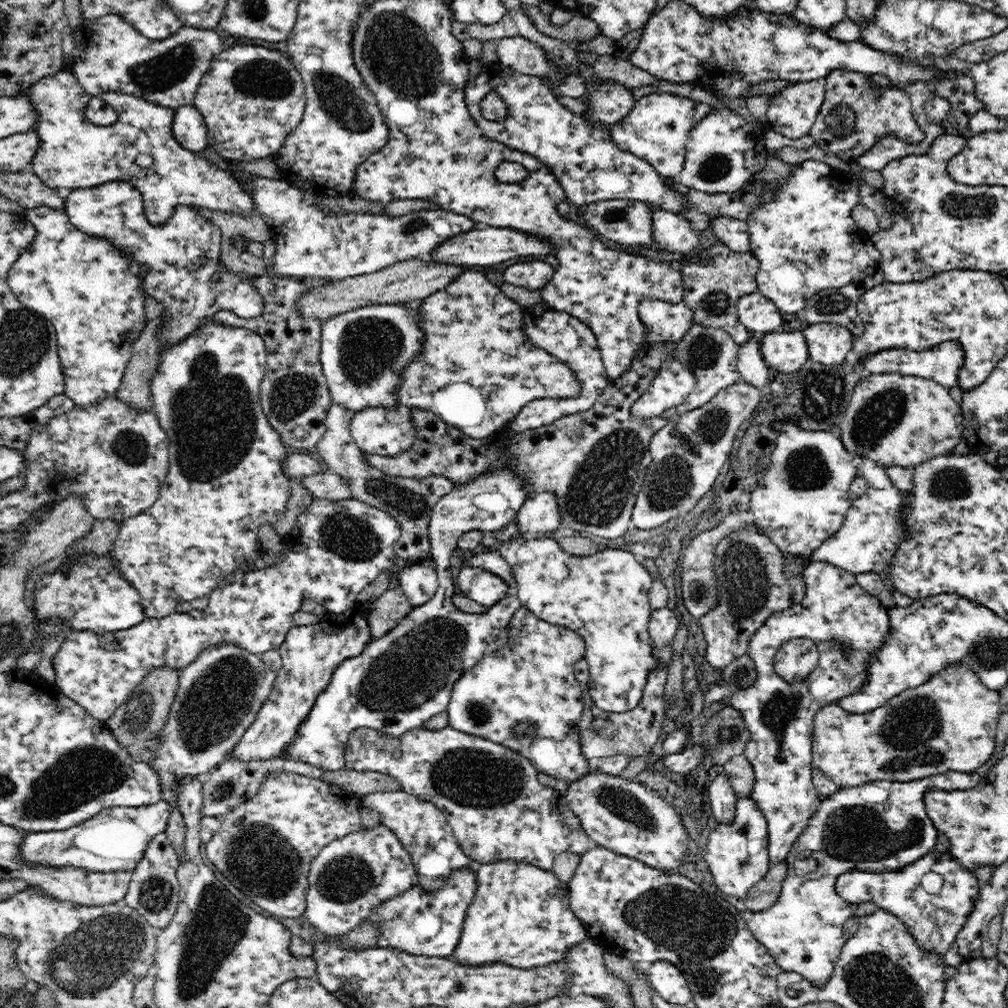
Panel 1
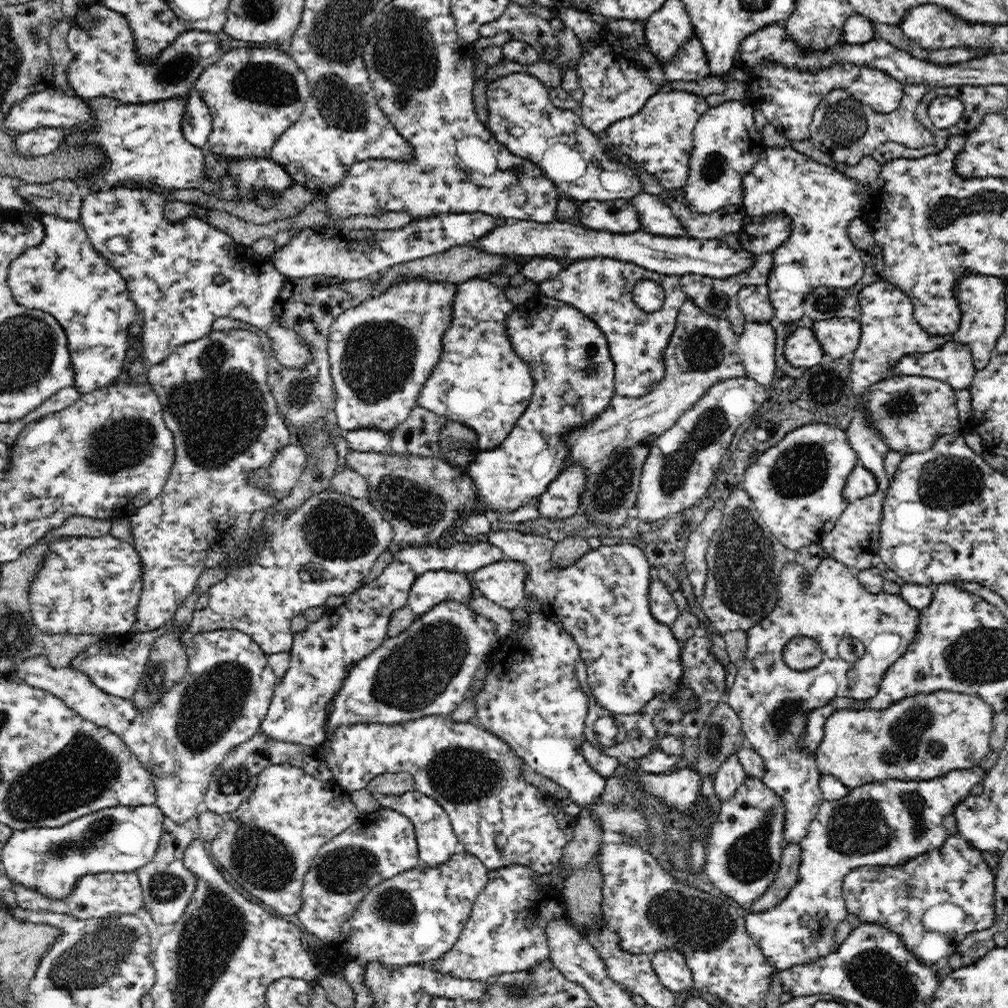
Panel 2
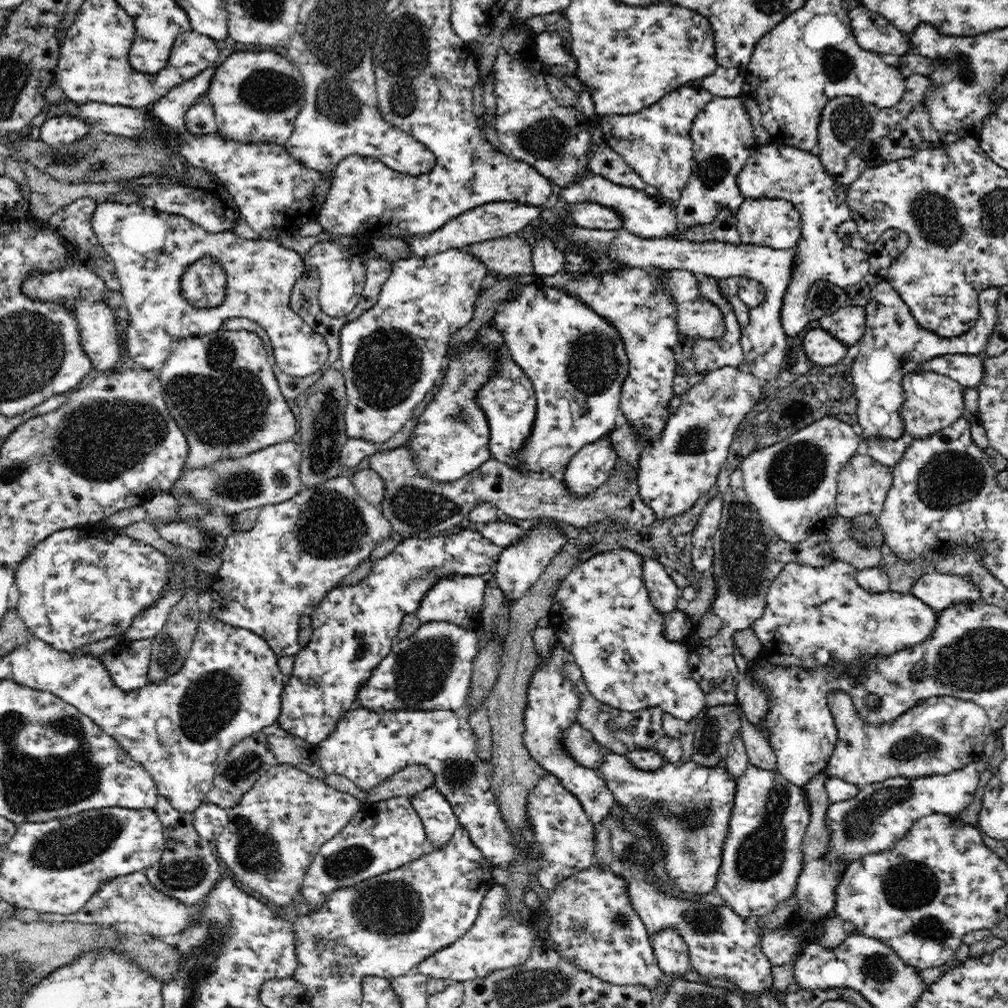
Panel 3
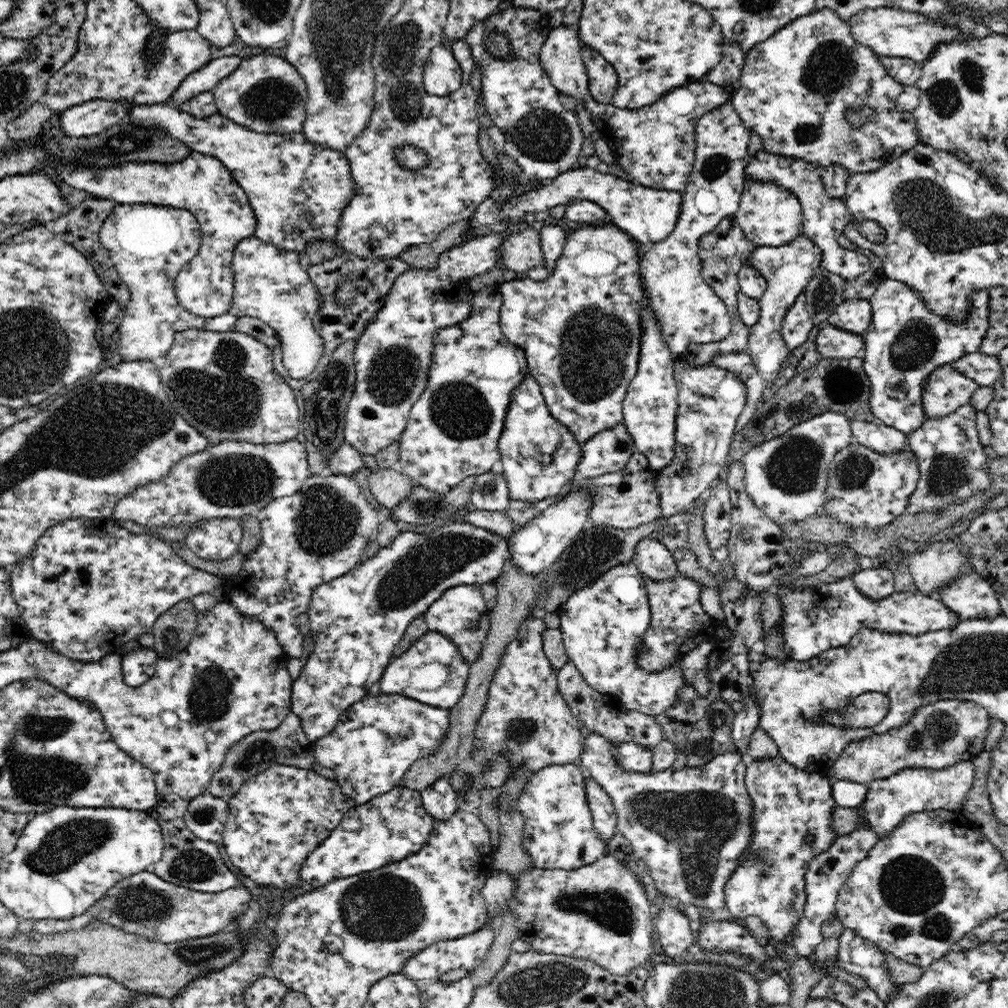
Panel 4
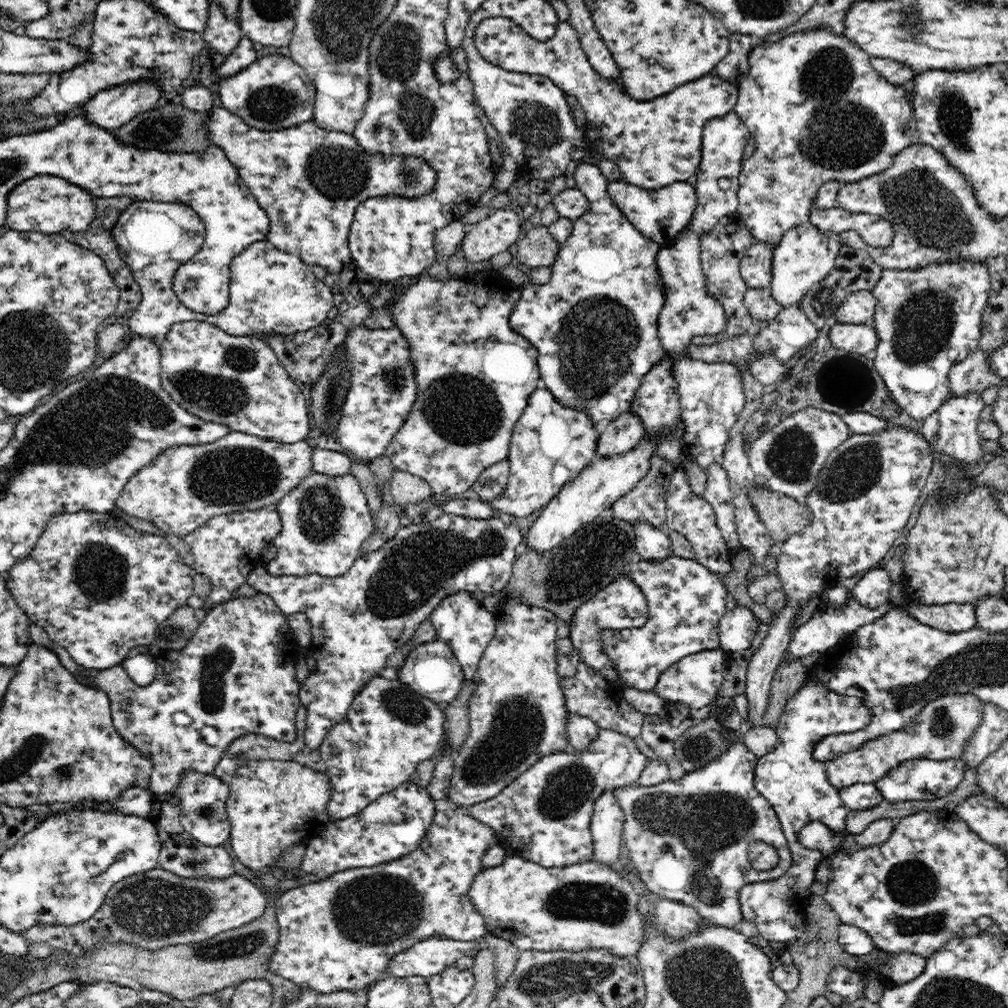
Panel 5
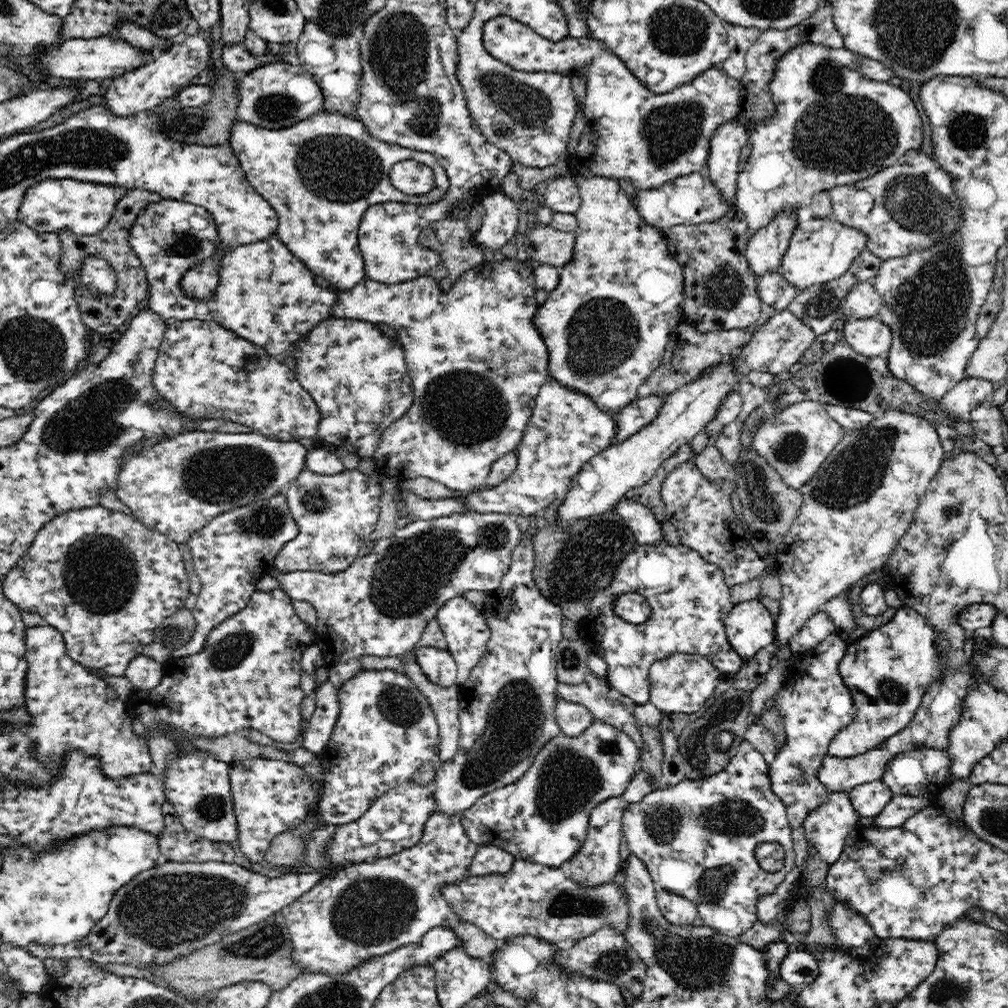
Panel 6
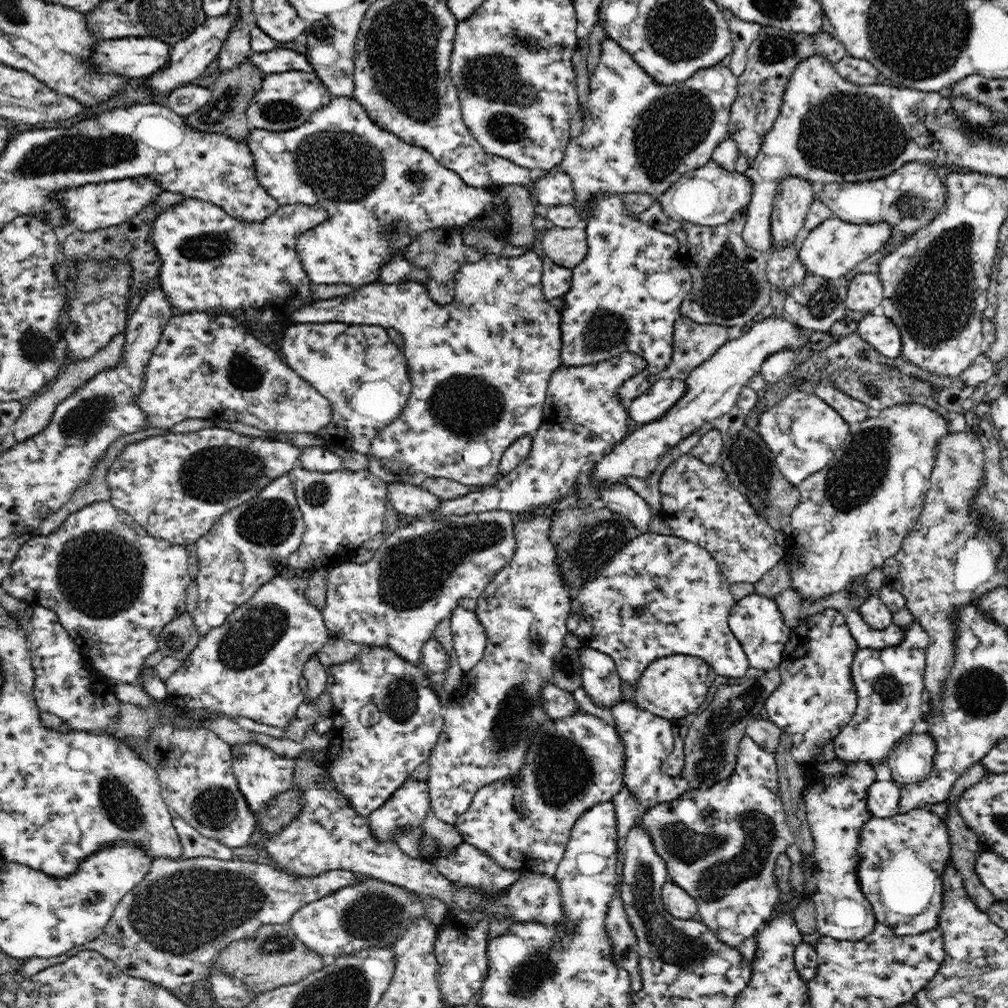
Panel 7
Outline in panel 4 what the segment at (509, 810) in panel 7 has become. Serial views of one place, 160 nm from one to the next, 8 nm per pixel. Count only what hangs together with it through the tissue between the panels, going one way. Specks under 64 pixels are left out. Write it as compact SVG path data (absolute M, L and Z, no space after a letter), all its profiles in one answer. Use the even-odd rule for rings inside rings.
M635 741L614 743L612 753L614 753L616 765L620 765L620 769L624 769L624 772L649 773L652 771L653 751L636 744ZM578 763L552 764L533 771L528 786L516 798L516 812L524 817L524 838L522 845L532 857L533 866L540 869L576 870L596 862L605 853L604 840L600 840L593 827L593 818L587 803L586 778L580 773Z

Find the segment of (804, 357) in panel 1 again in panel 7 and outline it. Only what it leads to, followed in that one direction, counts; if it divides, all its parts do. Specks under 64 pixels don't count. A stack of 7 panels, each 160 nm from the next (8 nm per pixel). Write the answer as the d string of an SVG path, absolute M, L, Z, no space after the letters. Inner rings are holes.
M865 314L857 327L858 336L888 358L900 357L903 339L899 327L886 315Z

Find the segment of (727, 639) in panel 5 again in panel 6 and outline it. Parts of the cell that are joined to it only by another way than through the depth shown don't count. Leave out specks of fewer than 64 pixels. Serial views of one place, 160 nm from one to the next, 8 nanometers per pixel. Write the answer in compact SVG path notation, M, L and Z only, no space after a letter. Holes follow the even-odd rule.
M759 598L733 605L724 621L732 648L743 658L755 656L760 649L775 644L776 619Z

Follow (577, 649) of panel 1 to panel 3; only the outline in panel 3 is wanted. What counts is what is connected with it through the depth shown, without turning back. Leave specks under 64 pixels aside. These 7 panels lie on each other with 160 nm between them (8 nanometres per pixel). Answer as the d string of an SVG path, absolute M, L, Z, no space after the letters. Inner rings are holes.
M558 642L554 645L549 659L543 659L542 666L538 666L531 674L528 690L526 690L528 698L526 698L527 705L524 709L522 742L528 749L528 754L540 766L543 766L547 773L555 774L563 786L576 795L590 820L596 824L611 812L616 801L614 794L606 788L604 779L601 779L594 769L576 763L560 746L562 732L572 722L577 722L578 708L580 708L579 695L574 689L572 681L564 674L564 662L568 660L571 660L570 655Z

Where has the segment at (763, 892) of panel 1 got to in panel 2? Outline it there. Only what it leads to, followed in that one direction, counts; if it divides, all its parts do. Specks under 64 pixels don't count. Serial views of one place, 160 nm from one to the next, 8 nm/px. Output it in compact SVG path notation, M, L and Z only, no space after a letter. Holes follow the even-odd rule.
M799 843L788 844L783 848L779 872L768 892L751 906L749 912L762 913L776 908L792 890L797 881L798 869L801 861Z

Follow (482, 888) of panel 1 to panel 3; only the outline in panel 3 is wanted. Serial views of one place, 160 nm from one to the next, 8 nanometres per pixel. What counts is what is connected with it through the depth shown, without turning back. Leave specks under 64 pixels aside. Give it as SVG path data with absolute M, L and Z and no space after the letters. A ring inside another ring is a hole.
M494 883L492 888L484 895L482 905L480 906L480 914L474 926L462 937L456 939L456 942L449 944L444 948L437 950L436 954L430 955L418 967L414 968L415 972L428 975L434 978L448 978L452 982L464 982L475 978L484 978L484 975L493 971L508 969L509 967L521 966L528 961L529 955L534 947L534 939L537 938L538 928L534 926L537 913L534 912L533 917L528 917L529 922L523 924L519 920L519 916L513 916L509 910L509 895L506 887L501 884Z

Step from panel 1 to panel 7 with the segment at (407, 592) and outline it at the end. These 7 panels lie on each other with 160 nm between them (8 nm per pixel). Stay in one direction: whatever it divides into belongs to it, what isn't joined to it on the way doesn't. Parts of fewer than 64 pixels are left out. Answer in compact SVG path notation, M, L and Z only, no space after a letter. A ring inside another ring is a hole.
M458 605L450 616L455 659L466 673L480 662L487 644L485 628L477 614Z

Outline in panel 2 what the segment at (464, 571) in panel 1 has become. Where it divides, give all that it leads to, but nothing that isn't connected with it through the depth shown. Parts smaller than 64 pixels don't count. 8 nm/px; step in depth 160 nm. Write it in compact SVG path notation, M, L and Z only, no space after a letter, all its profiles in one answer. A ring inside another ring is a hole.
M512 559L484 566L470 575L474 590L480 590L482 597L511 611L525 597L526 578L527 566Z

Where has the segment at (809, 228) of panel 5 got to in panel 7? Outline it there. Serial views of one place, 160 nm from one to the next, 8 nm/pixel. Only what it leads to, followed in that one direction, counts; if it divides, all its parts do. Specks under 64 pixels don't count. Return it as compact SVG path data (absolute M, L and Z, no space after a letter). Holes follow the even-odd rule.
M834 216L816 225L803 241L799 241L799 259L808 276L816 274L822 278L836 279L848 274L856 265L886 246L890 237L890 222L856 224Z

